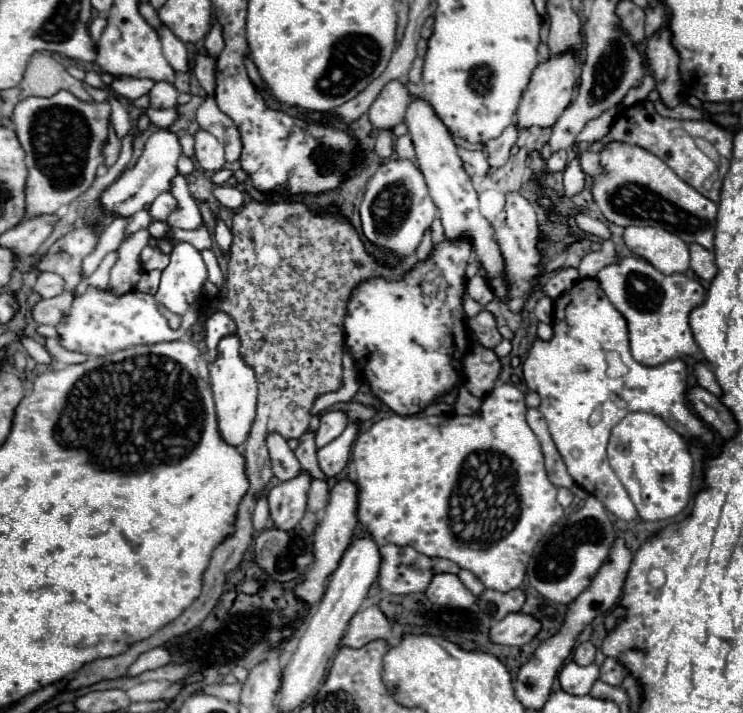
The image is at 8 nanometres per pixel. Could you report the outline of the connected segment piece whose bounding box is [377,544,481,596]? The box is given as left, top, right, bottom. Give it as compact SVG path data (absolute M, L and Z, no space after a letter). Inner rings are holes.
M387 544L379 548L381 552L381 572L377 576L377 586L381 590L387 590L389 594L413 594L413 592L425 592L425 588L429 586L429 580L437 574L455 574L459 576L459 580L475 594L479 596L479 580L477 576L473 576L469 570L461 570L457 564L453 564L451 560L441 560L441 558L429 558L419 554L417 550L413 550L411 546L401 546L401 554L399 554L399 546L395 544Z

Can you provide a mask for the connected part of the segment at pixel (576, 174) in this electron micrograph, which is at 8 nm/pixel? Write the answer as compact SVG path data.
M573 160L565 168L565 172L563 172L563 184L565 184L565 194L567 196L575 196L577 192L583 190L583 186L585 186L585 174L583 174L583 170L581 170L581 166L579 166L577 160Z

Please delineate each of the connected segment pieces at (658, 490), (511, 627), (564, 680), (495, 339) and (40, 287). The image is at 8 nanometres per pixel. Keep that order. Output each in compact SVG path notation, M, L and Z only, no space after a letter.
M629 412L613 428L607 452L611 468L629 492L643 520L667 520L685 510L691 498L693 458L687 440L659 416L647 412Z
M513 612L505 616L503 620L495 622L489 636L497 644L507 644L507 646L521 646L531 642L541 630L541 622L523 612Z
M569 662L563 666L563 670L559 672L559 682L561 688L569 694L575 696L585 696L589 694L591 686L595 684L595 680L599 678L599 666L597 664L589 664L589 666L579 666L575 662Z
M483 310L483 312L479 312L477 316L469 318L467 324L469 324L471 332L475 334L477 342L483 344L485 348L495 348L495 346L503 340L503 336L501 336L499 330L497 330L495 316L493 316L491 312L487 312L487 310Z
M43 272L37 276L35 292L39 292L43 298L55 298L63 292L63 288L65 288L65 282L61 280L61 276L53 272Z

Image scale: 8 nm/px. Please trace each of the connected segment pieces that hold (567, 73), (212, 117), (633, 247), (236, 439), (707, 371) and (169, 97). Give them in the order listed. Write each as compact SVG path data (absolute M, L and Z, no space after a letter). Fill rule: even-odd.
M565 52L561 56L549 58L547 62L539 64L533 70L531 82L527 86L527 90L523 92L519 110L517 110L517 128L531 128L531 126L539 126L539 128L551 128L561 112L569 106L569 102L573 100L573 86L575 86L575 70L577 70L577 58L573 52Z
M207 96L205 102L199 106L197 122L205 132L213 134L223 144L227 162L239 160L239 156L241 156L241 136L239 136L239 132L233 124L233 120L229 120L229 116L225 116L217 108L217 102L213 100L213 96Z
M629 226L625 228L623 240L635 256L651 262L663 274L685 272L689 268L687 244L663 228Z
M227 336L217 346L217 360L209 366L211 372L211 390L217 406L217 420L219 420L219 434L231 446L241 446L247 440L249 428L255 420L257 412L257 380L255 372L245 364L239 356L239 338Z
M695 362L693 372L695 372L697 382L699 382L703 388L707 388L709 392L713 392L715 396L721 396L721 388L719 388L719 384L715 382L715 376L713 376L711 368L709 368L705 362Z
M157 82L153 90L149 92L149 106L153 108L173 108L177 104L179 92L167 84L167 82Z

